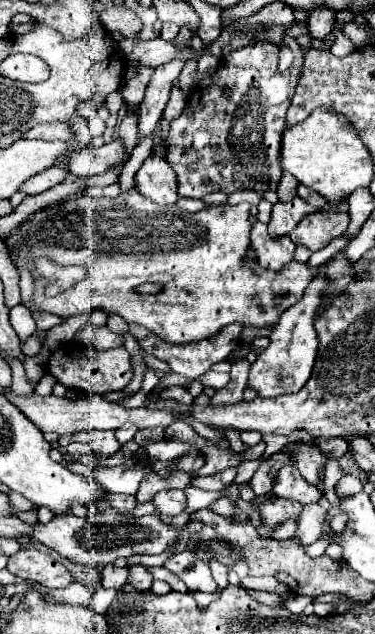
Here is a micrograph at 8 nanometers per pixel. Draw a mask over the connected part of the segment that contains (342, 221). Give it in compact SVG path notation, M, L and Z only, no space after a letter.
M345 202L338 204L337 212L313 212L307 214L295 230L289 234L291 240L299 246L309 248L311 252L325 248L333 238L339 238L349 225L349 210Z

